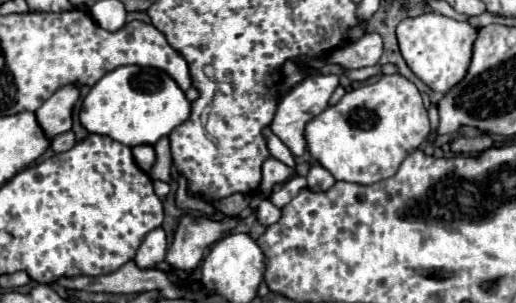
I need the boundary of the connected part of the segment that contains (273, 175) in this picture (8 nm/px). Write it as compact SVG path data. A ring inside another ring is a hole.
M269 156L262 165L262 179L261 186L259 186L259 192L267 198L273 190L275 184L281 184L285 182L287 178L293 176L295 170L291 166L285 166L281 160Z

